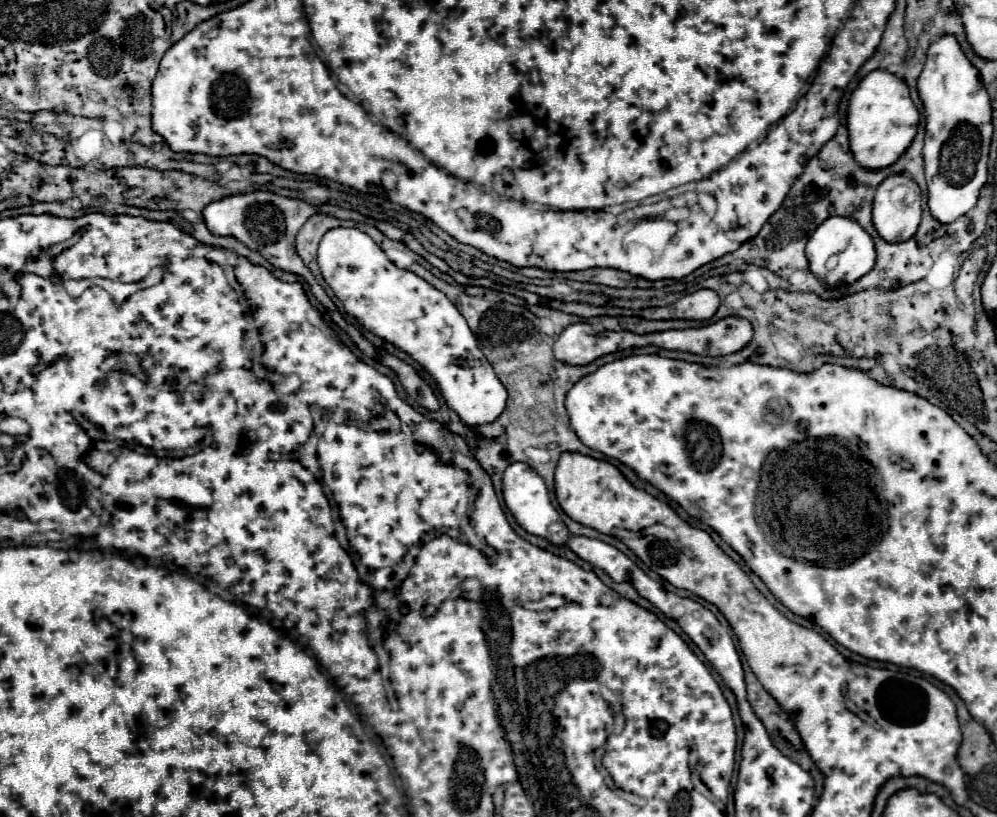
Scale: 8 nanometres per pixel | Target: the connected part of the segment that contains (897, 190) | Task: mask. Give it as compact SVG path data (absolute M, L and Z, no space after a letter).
M905 174L887 176L877 186L873 202L873 224L877 232L887 242L903 242L917 232L919 222L921 222L921 188L917 186L917 182Z

